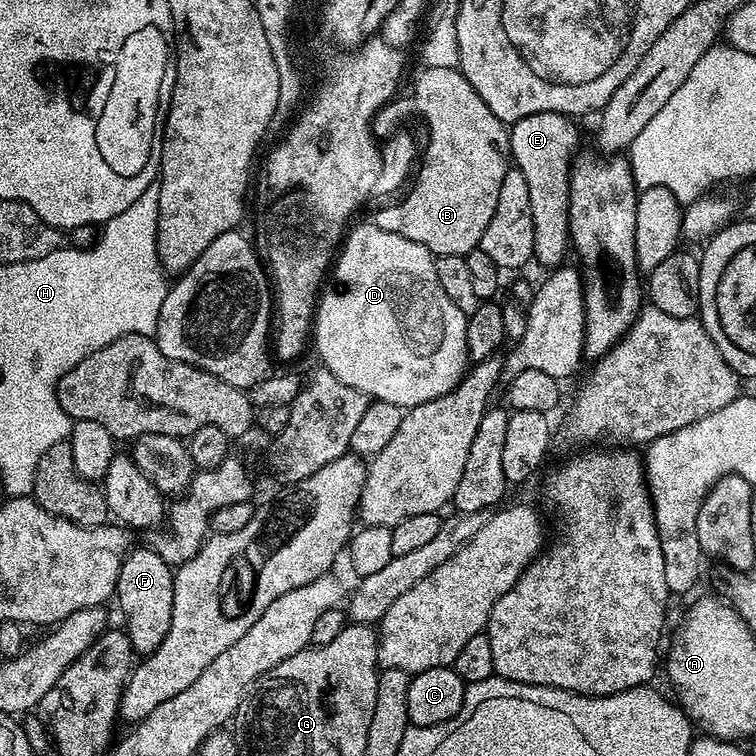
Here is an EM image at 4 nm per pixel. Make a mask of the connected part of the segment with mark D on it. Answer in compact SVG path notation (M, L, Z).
M375 222L360 224L356 229L354 228L345 235L342 247L334 261L334 267L331 269L332 288L325 287L323 289L316 305L314 348L316 344L316 352L320 355L319 363L327 367L338 382L361 391L362 394L371 397L372 400L394 402L405 410L418 406L422 402L430 402L434 398L442 398L442 394L454 390L456 383L466 375L466 369L470 364L468 343L466 342L467 316L462 310L458 310L458 306L454 306L454 302L450 302L446 298L446 290L442 290L442 282L438 282L436 261L432 252L426 250L426 246L418 246L418 242L410 242L410 238L402 238L402 234L390 234L390 230L382 230Z

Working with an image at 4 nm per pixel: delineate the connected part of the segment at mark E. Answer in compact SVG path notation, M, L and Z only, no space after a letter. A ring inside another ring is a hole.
M539 112L511 125L508 134L508 150L511 163L526 178L526 187L530 194L530 215L534 217L534 250L535 263L545 264L545 269L552 270L565 263L564 255L570 252L568 235L568 211L570 210L570 176L572 165L577 159L580 148L580 132L576 129L577 121L560 112Z

